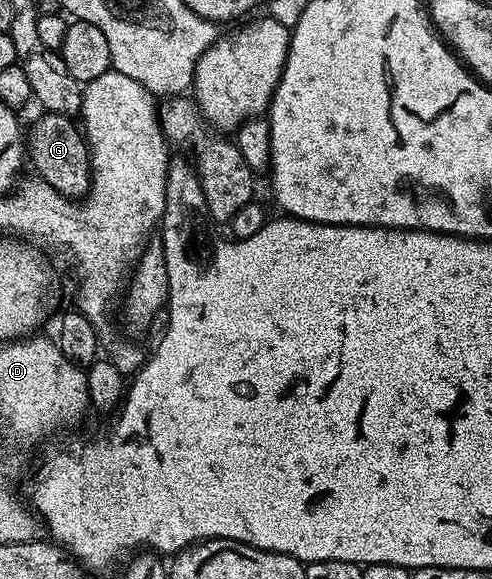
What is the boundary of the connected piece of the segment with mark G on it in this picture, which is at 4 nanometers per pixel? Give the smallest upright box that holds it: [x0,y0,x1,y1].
[26,113,92,200]

